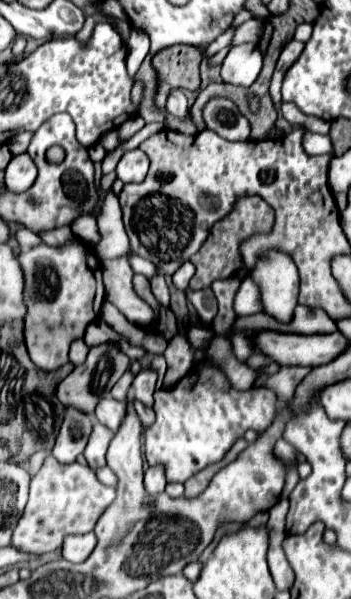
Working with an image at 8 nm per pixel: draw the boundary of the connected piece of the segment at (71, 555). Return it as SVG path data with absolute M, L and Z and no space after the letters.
M93 532L79 534L79 536L67 536L63 542L63 558L75 564L85 562L85 558L91 556L95 544L97 544L97 538Z

